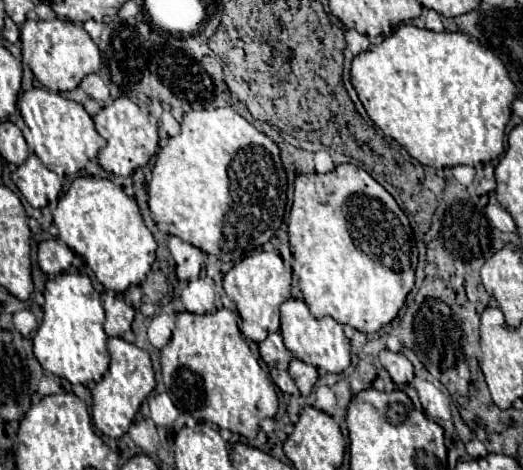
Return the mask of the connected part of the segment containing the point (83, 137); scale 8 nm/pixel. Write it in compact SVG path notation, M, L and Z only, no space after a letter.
M33 88L19 98L19 110L26 124L22 133L29 150L59 176L81 172L105 144L85 108L69 98L63 98L61 93L49 92L47 88Z

